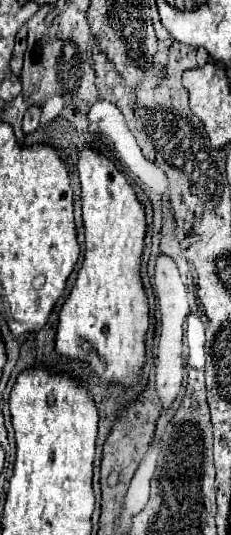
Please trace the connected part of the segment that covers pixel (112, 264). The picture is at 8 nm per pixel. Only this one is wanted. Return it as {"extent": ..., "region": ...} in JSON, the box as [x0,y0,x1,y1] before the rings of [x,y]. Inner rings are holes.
{"extent":[56,145,150,385],"region":[[[84,145],[76,167],[82,183],[86,251],[78,279],[60,309],[56,351],[66,357],[86,359],[104,381],[132,385],[146,359],[144,337],[150,325],[148,297],[140,277],[146,211],[110,157]]]}

